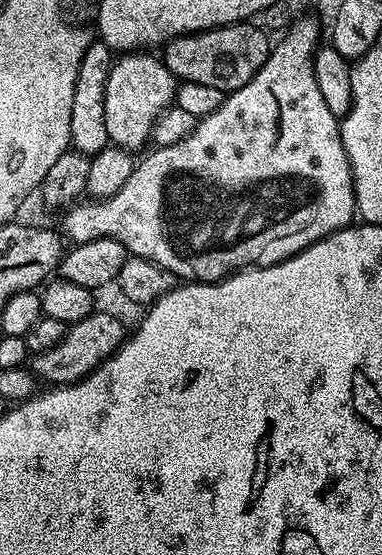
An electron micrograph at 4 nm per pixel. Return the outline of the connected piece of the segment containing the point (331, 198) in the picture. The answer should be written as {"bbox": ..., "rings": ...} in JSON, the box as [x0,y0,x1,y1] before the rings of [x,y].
{"bbox":[61,18,356,283],"rings":[[[295,18],[285,34],[279,38],[283,39],[279,43],[277,40],[271,46],[270,56],[252,77],[252,81],[248,81],[248,85],[229,92],[226,100],[220,105],[220,109],[216,109],[216,113],[208,113],[208,117],[199,119],[194,132],[188,137],[184,137],[184,141],[176,141],[176,145],[151,150],[151,155],[143,163],[141,160],[135,166],[132,177],[128,177],[128,182],[125,183],[124,189],[120,189],[120,193],[116,193],[110,199],[82,201],[71,206],[63,214],[67,215],[62,219],[61,234],[74,245],[87,243],[93,239],[115,239],[120,241],[120,245],[124,245],[124,249],[131,256],[147,259],[158,267],[165,267],[179,280],[217,283],[218,280],[225,279],[239,271],[256,267],[271,267],[277,263],[283,263],[285,259],[291,259],[294,255],[300,254],[303,249],[310,247],[316,241],[351,226],[356,219],[354,178],[348,155],[342,144],[340,119],[332,115],[316,83],[314,55],[320,47],[320,41],[318,41],[319,20],[314,19]]]}

